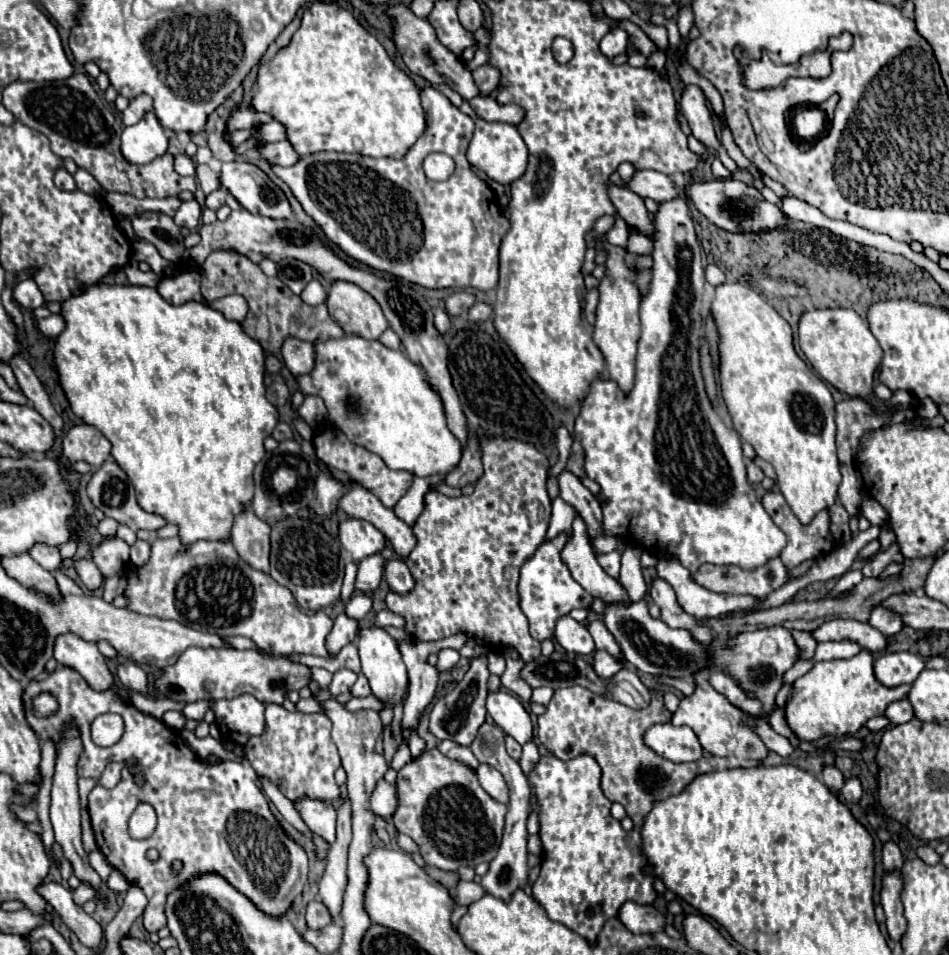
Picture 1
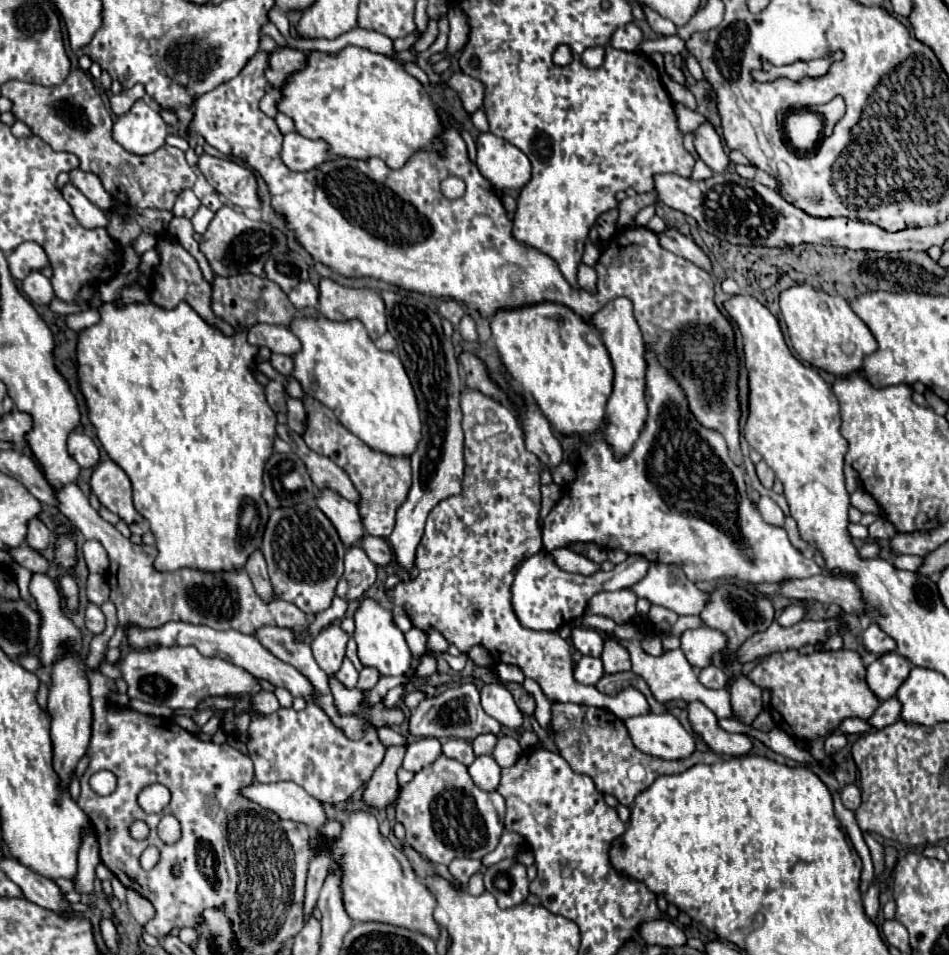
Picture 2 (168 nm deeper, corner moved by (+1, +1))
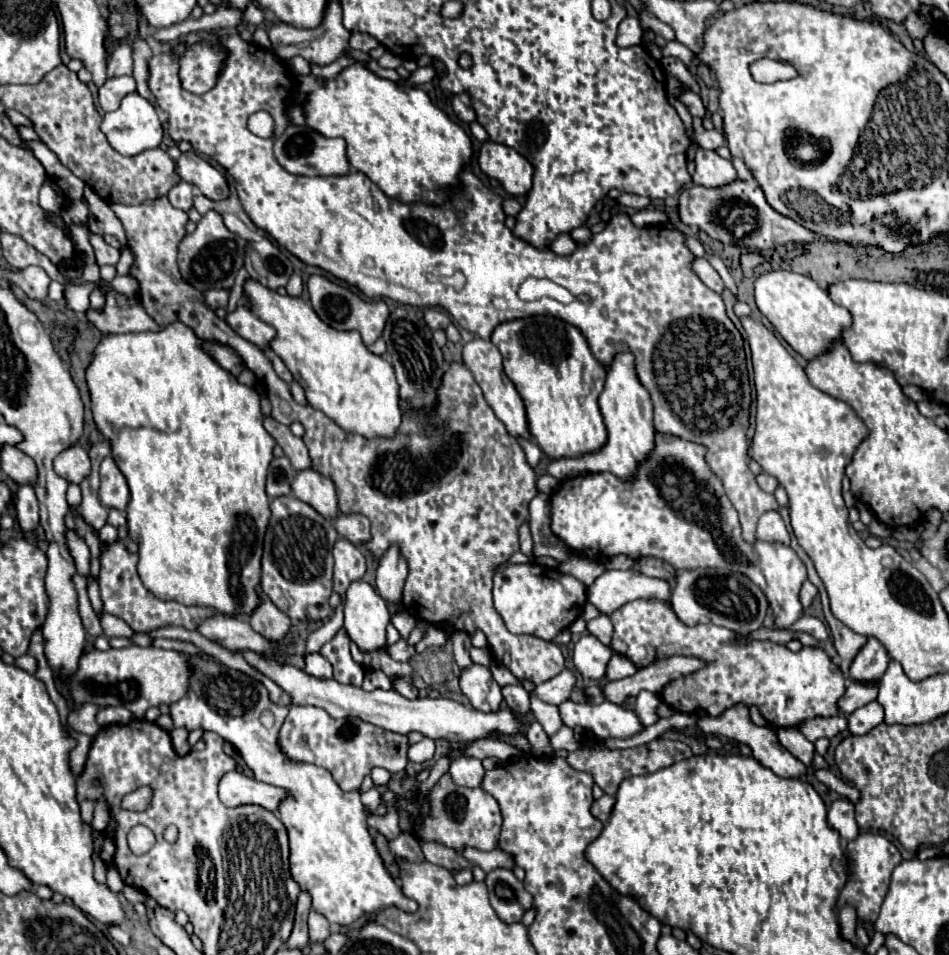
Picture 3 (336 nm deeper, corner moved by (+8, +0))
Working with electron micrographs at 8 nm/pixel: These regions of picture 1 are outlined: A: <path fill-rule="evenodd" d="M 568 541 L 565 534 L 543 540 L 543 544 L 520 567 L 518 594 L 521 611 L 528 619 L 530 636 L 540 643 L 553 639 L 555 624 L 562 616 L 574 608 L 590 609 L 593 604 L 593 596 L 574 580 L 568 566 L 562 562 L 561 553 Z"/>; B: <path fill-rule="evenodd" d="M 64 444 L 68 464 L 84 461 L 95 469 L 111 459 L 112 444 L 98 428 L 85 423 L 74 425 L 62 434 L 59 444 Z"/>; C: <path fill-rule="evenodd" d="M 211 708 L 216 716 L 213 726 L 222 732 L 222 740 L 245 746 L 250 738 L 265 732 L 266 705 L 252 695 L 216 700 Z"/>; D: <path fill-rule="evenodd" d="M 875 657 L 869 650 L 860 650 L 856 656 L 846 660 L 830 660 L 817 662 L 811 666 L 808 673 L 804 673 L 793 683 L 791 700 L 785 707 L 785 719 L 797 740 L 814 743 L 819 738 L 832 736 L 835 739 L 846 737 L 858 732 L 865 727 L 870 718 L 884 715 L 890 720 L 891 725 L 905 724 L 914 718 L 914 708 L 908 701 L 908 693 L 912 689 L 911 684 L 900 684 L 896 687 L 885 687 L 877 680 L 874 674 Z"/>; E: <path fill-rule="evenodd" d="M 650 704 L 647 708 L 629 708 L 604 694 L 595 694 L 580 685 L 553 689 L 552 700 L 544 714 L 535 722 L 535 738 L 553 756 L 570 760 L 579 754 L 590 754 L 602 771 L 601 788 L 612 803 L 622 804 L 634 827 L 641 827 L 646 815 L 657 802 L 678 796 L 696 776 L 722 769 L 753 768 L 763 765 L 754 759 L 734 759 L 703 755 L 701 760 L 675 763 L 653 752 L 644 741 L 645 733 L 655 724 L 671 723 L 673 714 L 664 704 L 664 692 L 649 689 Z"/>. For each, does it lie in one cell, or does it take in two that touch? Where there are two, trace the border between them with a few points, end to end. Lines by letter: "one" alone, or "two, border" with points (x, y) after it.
A: one
B: one
C: one
D: two, border (906, 699), (892, 701), (885, 708), (883, 714)
E: one

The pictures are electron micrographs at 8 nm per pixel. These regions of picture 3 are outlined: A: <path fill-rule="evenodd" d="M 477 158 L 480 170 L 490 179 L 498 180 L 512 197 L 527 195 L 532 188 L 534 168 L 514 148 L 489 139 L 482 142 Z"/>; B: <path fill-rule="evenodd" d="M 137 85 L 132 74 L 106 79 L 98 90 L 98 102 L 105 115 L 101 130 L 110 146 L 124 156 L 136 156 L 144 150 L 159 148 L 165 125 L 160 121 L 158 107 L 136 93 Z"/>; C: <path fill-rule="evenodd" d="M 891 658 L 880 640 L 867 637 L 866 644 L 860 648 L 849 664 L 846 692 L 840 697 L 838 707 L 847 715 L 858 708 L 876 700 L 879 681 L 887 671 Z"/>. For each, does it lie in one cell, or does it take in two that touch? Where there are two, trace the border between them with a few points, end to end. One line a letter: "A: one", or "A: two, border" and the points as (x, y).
A: one
B: two, border (135, 93), (131, 91), (119, 103), (117, 108), (105, 113)
C: two, border (848, 678), (861, 682), (878, 682)

